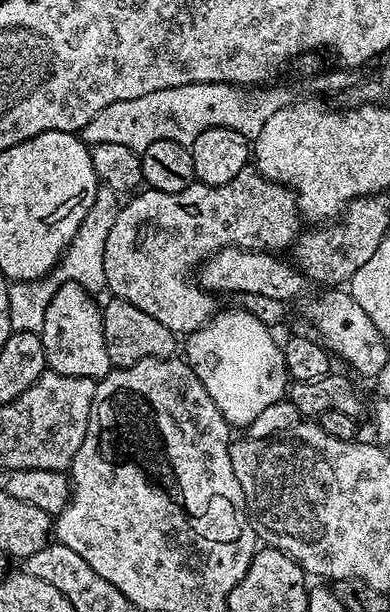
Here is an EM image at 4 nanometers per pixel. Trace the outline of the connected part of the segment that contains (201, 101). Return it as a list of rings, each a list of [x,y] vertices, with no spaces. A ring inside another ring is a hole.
[[[191,83],[189,86],[155,90],[144,97],[107,106],[92,122],[86,124],[81,136],[91,146],[114,142],[140,154],[153,142],[161,140],[189,146],[199,134],[213,128],[236,130],[248,140],[253,140],[265,126],[267,109],[251,100],[244,92],[244,89],[227,83]]]

